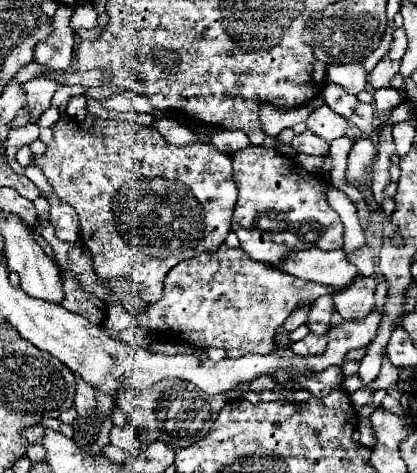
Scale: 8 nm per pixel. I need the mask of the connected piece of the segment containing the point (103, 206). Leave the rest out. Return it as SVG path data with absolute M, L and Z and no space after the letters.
M96 119L94 129L84 131L74 121L58 121L46 155L34 159L34 165L44 171L54 193L76 209L81 242L90 249L100 279L132 275L146 303L162 299L164 277L174 265L200 255L200 251L216 251L230 233L238 195L232 179L232 161L206 141L200 141L200 145L176 147L146 125Z

